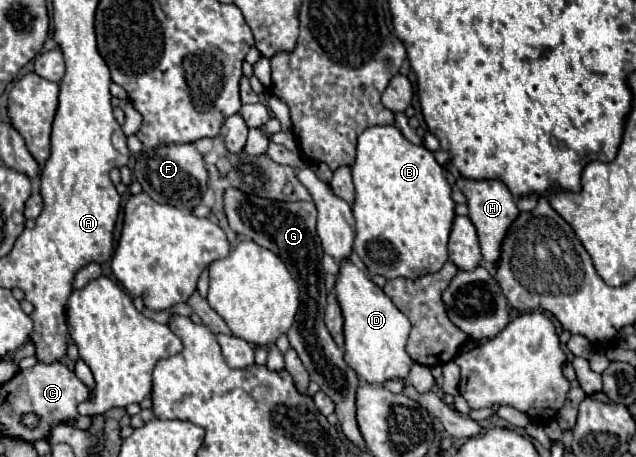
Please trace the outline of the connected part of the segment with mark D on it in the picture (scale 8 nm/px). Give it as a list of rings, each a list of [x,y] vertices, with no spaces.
[[[349,260],[341,264],[335,292],[345,318],[345,360],[357,372],[359,380],[379,386],[389,380],[407,380],[413,366],[413,360],[405,350],[411,330],[409,318]]]

